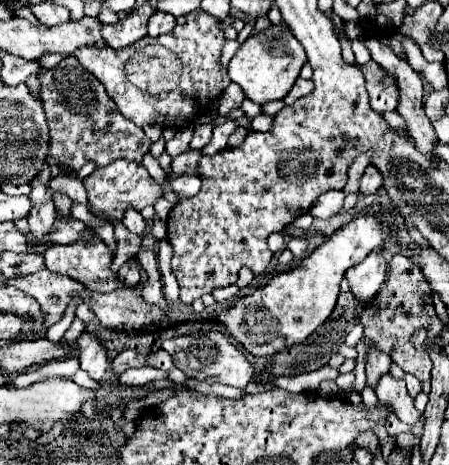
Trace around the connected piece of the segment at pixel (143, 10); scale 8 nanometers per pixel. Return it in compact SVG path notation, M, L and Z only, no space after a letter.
M144 3L138 11L134 11L132 15L116 21L114 25L102 25L102 35L108 41L108 45L112 45L114 49L122 49L126 45L132 45L134 41L146 37L148 29L148 19L152 17L152 7L150 3Z

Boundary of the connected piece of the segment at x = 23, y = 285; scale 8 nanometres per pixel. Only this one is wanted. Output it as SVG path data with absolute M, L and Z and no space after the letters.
M48 269L30 273L30 275L16 275L16 277L6 279L4 283L28 293L30 297L34 297L40 303L42 315L46 317L44 325L47 328L56 325L62 319L62 315L70 303L70 293L84 289L84 285L80 285L72 277L54 273Z

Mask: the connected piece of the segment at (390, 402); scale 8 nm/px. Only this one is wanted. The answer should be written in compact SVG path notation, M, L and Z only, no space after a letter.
M384 375L380 379L380 385L376 387L376 395L380 399L380 403L384 403L402 423L412 427L414 435L422 435L422 413L418 413L414 409L414 401L406 391L406 383L400 379L394 379L390 375Z

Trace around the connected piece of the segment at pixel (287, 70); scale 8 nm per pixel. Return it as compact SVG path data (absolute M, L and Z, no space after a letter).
M272 25L268 31L254 33L246 39L246 43L232 57L228 75L234 83L242 87L244 95L250 101L262 105L266 101L284 99L286 93L292 89L294 81L298 79L304 63L306 63L306 53L300 41L296 41L296 37L290 31L282 31L280 27Z

